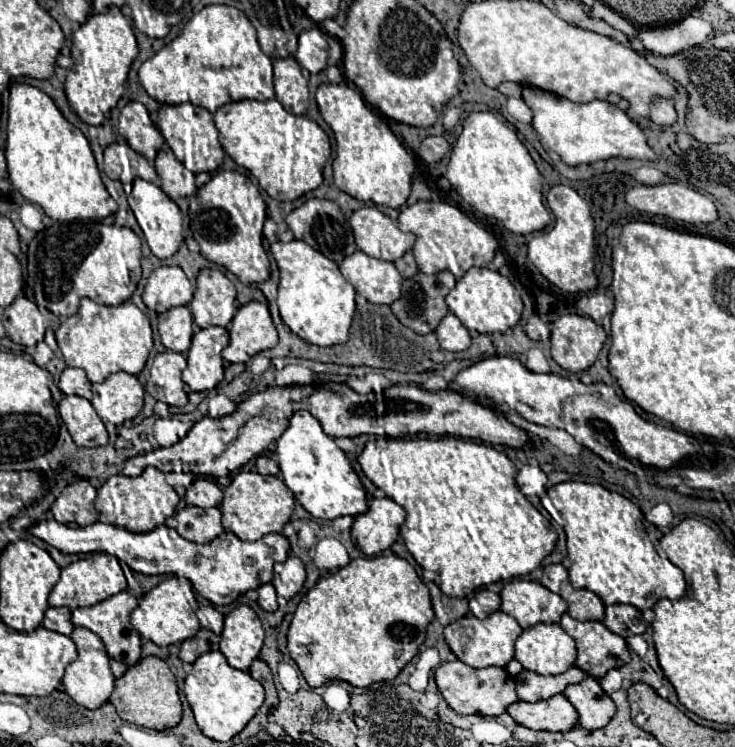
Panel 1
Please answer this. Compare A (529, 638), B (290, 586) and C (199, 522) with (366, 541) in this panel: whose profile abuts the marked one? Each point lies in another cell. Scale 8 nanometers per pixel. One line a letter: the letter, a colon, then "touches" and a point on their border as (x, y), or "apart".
A: apart
B: apart
C: apart

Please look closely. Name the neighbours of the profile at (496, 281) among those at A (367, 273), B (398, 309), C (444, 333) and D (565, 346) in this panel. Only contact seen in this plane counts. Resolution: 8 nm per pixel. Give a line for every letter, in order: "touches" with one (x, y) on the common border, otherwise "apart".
A: apart
B: touches (446, 296)
C: touches (460, 321)
D: apart

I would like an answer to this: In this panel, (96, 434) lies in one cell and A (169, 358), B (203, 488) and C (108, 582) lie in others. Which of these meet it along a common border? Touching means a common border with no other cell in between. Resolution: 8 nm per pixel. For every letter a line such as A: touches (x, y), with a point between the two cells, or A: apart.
A: apart
B: apart
C: apart

